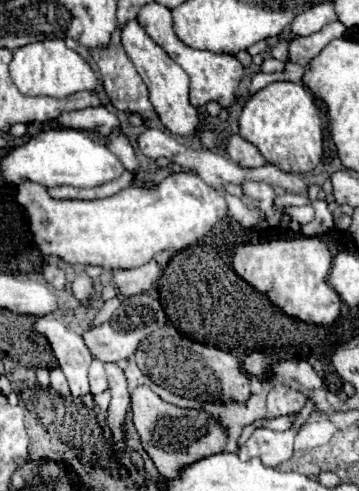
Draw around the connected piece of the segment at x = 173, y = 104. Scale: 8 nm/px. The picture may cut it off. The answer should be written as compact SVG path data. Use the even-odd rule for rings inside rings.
M128 20L128 24L124 24L120 28L120 38L122 38L122 46L124 52L128 54L128 58L132 60L132 64L136 66L138 74L142 76L144 84L148 86L150 92L150 102L154 104L162 124L172 132L172 134L180 134L180 136L188 136L188 134L198 134L200 142L206 148L212 148L218 144L218 134L216 130L202 130L198 132L198 124L200 124L200 114L198 108L194 108L188 100L188 74L164 52L164 48L160 48L148 34L146 30L138 24L138 20Z

